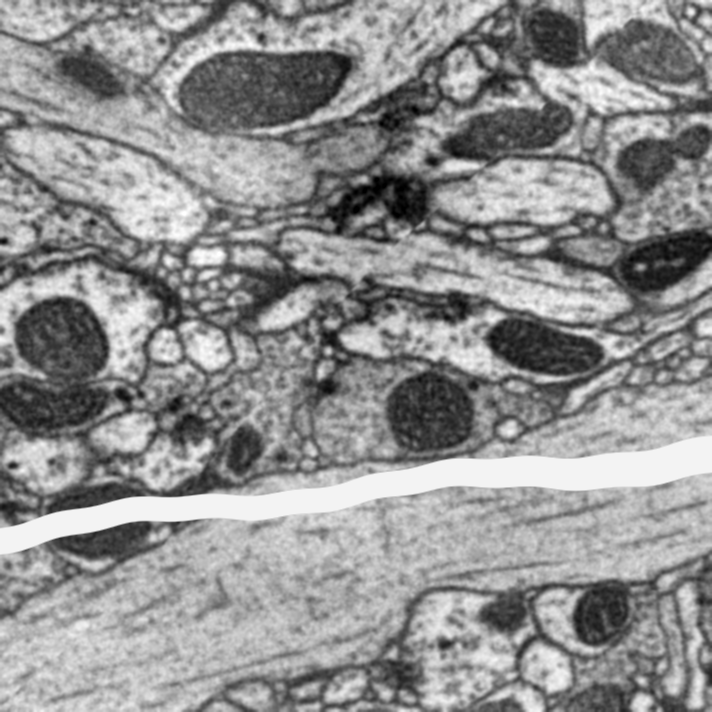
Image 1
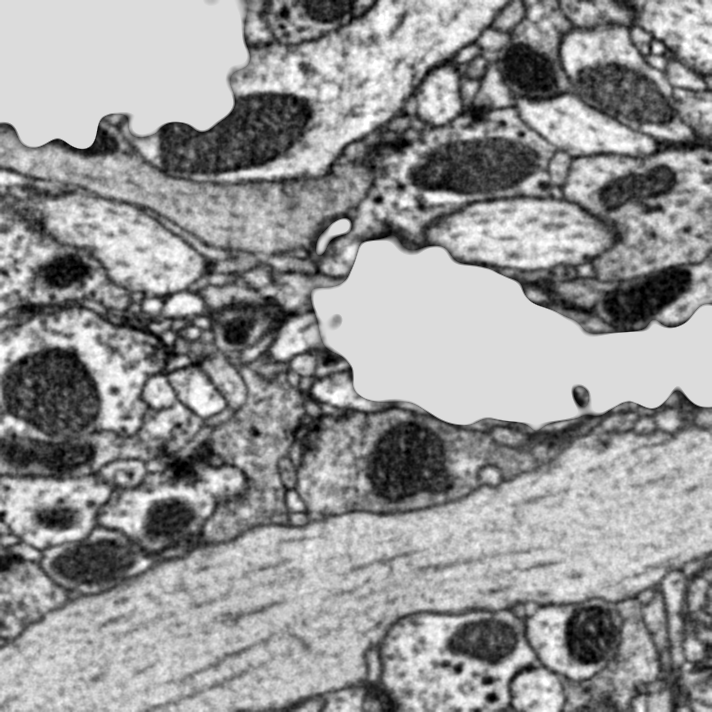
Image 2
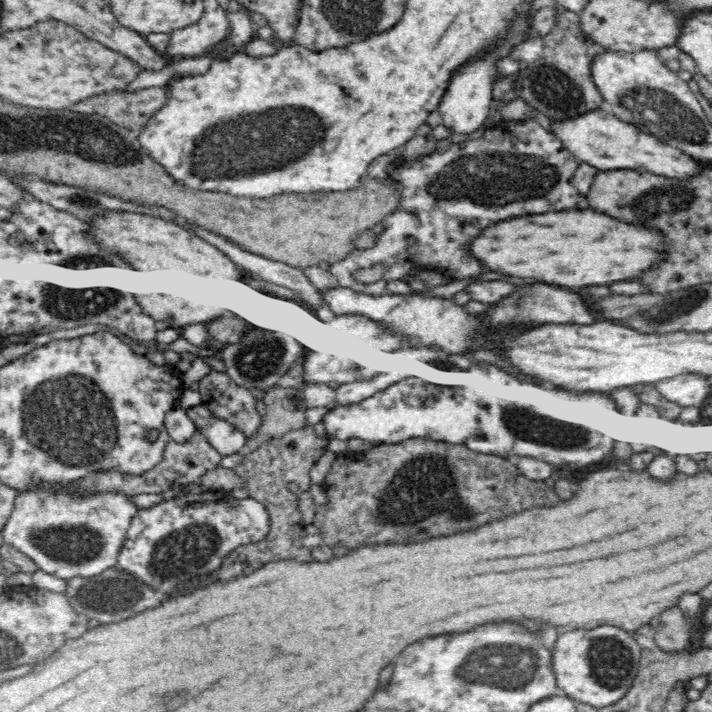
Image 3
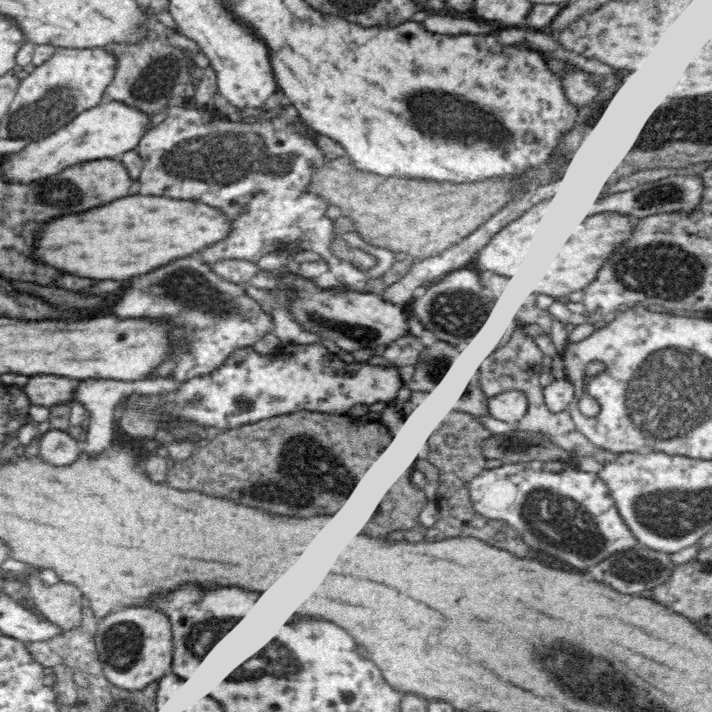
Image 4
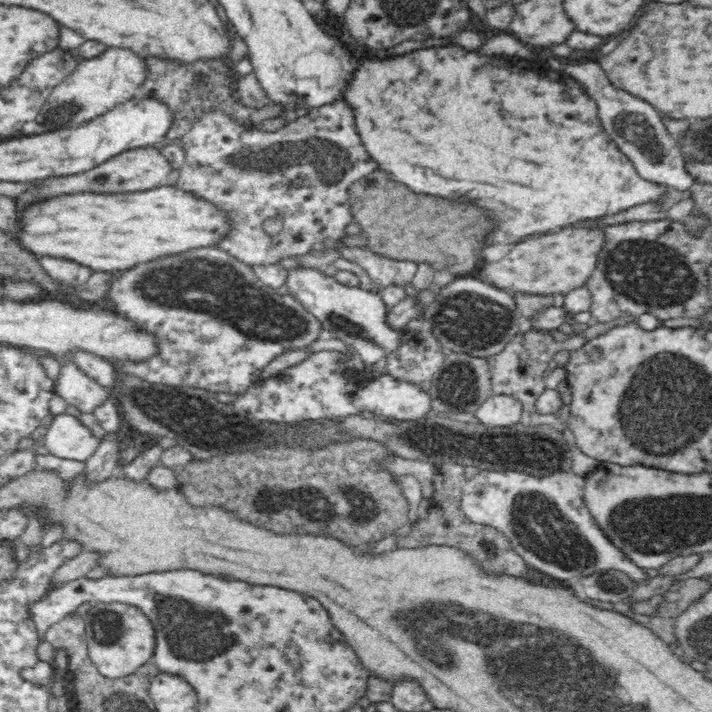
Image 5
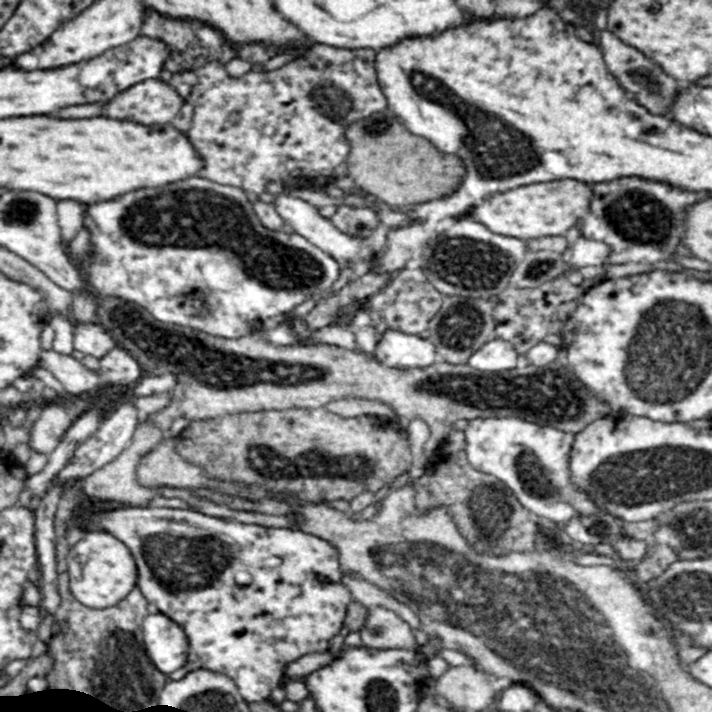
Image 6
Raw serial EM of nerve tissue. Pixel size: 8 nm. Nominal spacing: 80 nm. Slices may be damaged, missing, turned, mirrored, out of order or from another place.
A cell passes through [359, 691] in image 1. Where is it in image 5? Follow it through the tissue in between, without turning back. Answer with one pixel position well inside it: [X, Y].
[261, 659]

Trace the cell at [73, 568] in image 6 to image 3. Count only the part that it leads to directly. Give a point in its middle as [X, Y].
[596, 668]

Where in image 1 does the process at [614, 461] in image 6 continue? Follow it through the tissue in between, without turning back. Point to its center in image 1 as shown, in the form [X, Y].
[46, 465]

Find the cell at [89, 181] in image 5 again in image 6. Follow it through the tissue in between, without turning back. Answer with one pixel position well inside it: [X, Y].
[153, 103]

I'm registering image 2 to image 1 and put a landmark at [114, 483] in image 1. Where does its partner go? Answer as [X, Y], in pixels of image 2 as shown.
[109, 532]

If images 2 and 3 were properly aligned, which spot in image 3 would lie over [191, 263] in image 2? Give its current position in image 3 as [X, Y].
[216, 271]

